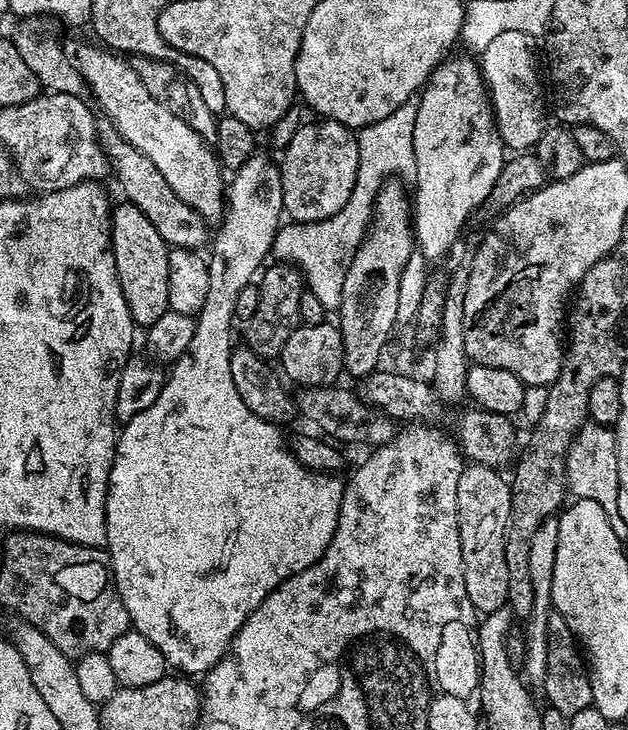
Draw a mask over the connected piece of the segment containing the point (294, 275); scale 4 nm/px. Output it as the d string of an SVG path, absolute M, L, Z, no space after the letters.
M272 262L263 269L258 287L258 310L254 310L252 317L243 325L243 343L254 350L256 356L276 358L286 346L286 338L290 338L292 329L301 325L299 302L306 291L304 277L299 268L287 262Z

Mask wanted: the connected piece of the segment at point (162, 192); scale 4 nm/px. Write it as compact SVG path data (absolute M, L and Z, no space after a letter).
M104 118L99 121L98 131L100 144L108 156L111 171L114 176L116 172L116 180L124 191L123 199L129 204L138 206L138 210L142 210L142 214L150 218L154 230L158 230L158 234L162 234L164 241L172 248L203 249L203 244L205 243L205 247L210 240L210 228L205 219L186 202L182 202L182 199L174 194L174 190L170 190L170 185L162 178L161 171L135 146L124 140L109 119Z

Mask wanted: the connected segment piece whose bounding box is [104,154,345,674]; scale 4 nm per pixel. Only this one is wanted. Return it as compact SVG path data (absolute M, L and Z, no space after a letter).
M254 154L244 165L231 173L231 178L226 184L226 207L223 209L220 229L215 229L214 239L211 241L212 256L207 257L208 273L210 274L210 290L206 290L206 302L202 302L202 310L196 313L196 329L194 338L190 338L190 346L171 365L167 373L162 390L158 398L154 398L154 406L134 414L119 429L116 442L116 453L112 459L112 469L108 479L108 497L104 507L106 518L106 538L108 539L106 551L112 570L112 578L116 581L116 589L122 598L122 606L126 606L129 625L135 631L141 632L158 650L162 650L162 658L167 662L169 669L180 674L200 672L206 674L222 657L228 653L230 642L238 634L246 618L270 595L282 582L286 582L294 574L314 566L318 558L330 546L334 538L334 530L338 526L338 514L342 506L342 494L345 481L339 480L336 474L312 472L301 466L292 456L289 445L277 425L264 420L242 398L238 398L238 389L234 387L234 378L230 378L230 354L234 347L232 341L232 324L236 320L236 303L238 290L242 286L253 283L261 271L262 265L269 259L272 252L272 243L278 234L285 215L284 199L282 198L282 178L280 165L275 159L268 156Z

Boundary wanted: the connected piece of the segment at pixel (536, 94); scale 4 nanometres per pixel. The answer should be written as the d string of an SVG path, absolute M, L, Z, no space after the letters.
M506 30L498 34L498 38L492 39L490 46L486 46L486 50L478 56L480 72L488 85L488 102L496 119L496 129L505 149L516 154L535 149L546 127L546 88L542 83L541 69L540 72L536 69L532 44L533 37L522 34L522 30Z

